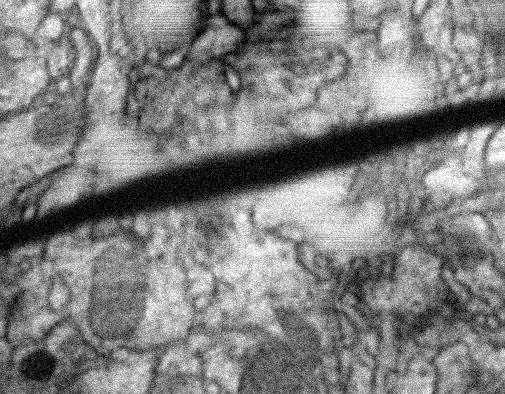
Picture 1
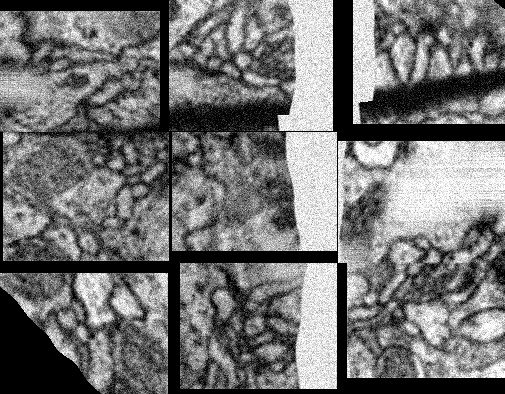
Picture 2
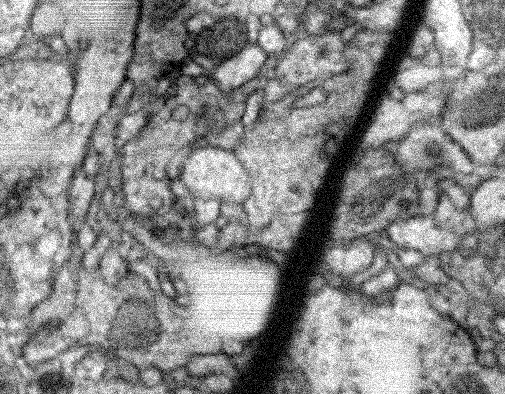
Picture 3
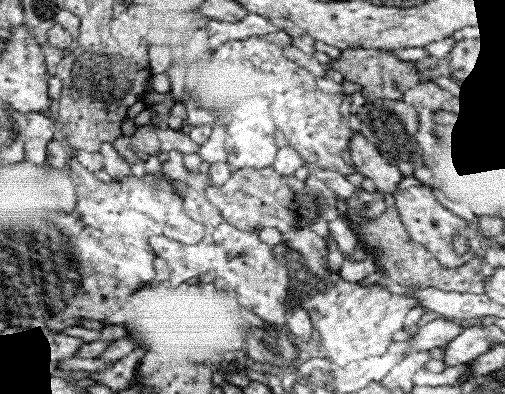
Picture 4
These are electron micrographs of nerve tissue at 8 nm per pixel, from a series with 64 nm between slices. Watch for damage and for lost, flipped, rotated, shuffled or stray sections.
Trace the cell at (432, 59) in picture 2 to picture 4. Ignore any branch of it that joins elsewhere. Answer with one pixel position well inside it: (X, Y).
(491, 226)

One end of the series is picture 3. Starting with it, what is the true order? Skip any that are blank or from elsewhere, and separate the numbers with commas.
3, 4, 1, 2

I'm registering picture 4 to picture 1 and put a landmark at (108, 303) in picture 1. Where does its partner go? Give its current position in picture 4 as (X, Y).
(98, 68)

